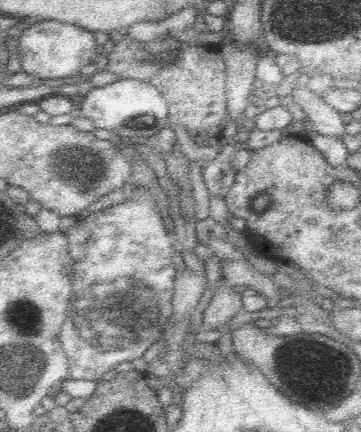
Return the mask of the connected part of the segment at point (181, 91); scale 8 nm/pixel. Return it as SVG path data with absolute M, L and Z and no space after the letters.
M127 32L114 46L108 58L108 70L120 79L136 79L153 84L168 104L168 126L184 127L188 138L198 146L218 146L223 129L229 124L225 89L226 65L218 47L197 44L196 36L156 38L150 41L132 39Z

